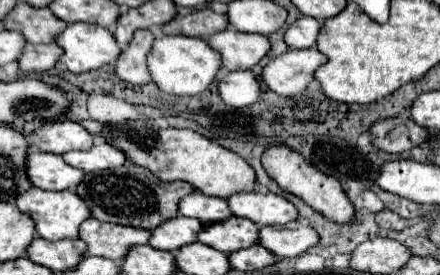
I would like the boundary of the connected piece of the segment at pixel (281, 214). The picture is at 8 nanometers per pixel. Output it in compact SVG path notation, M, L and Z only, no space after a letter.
M252 190L246 194L232 194L226 202L234 216L248 218L258 226L284 226L298 218L294 204L274 192Z

